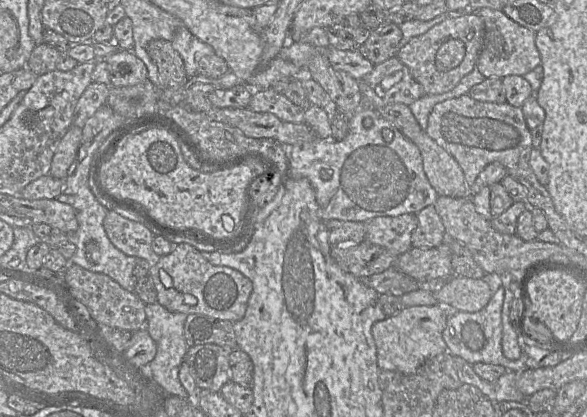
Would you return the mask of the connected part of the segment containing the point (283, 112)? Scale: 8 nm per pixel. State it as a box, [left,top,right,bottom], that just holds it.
[248,89,305,123]

